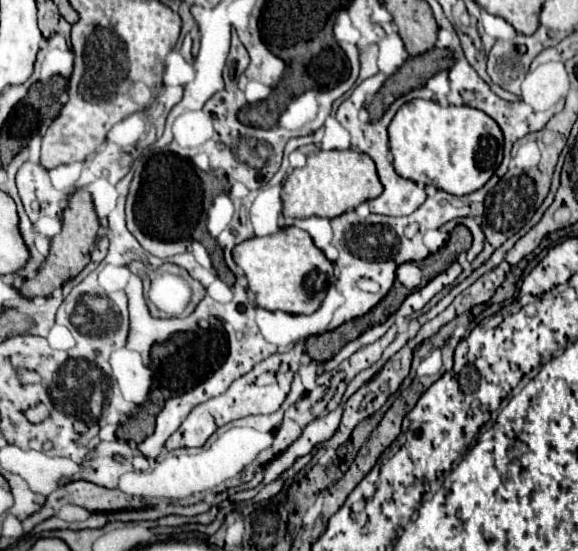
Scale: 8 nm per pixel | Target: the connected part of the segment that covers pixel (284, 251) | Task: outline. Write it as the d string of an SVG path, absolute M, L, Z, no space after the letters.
M295 226L283 228L277 234L263 238L249 238L233 248L233 260L243 268L249 282L249 290L255 294L255 302L265 310L283 310L289 314L313 314L327 288L335 282L333 264L313 244L311 236Z

